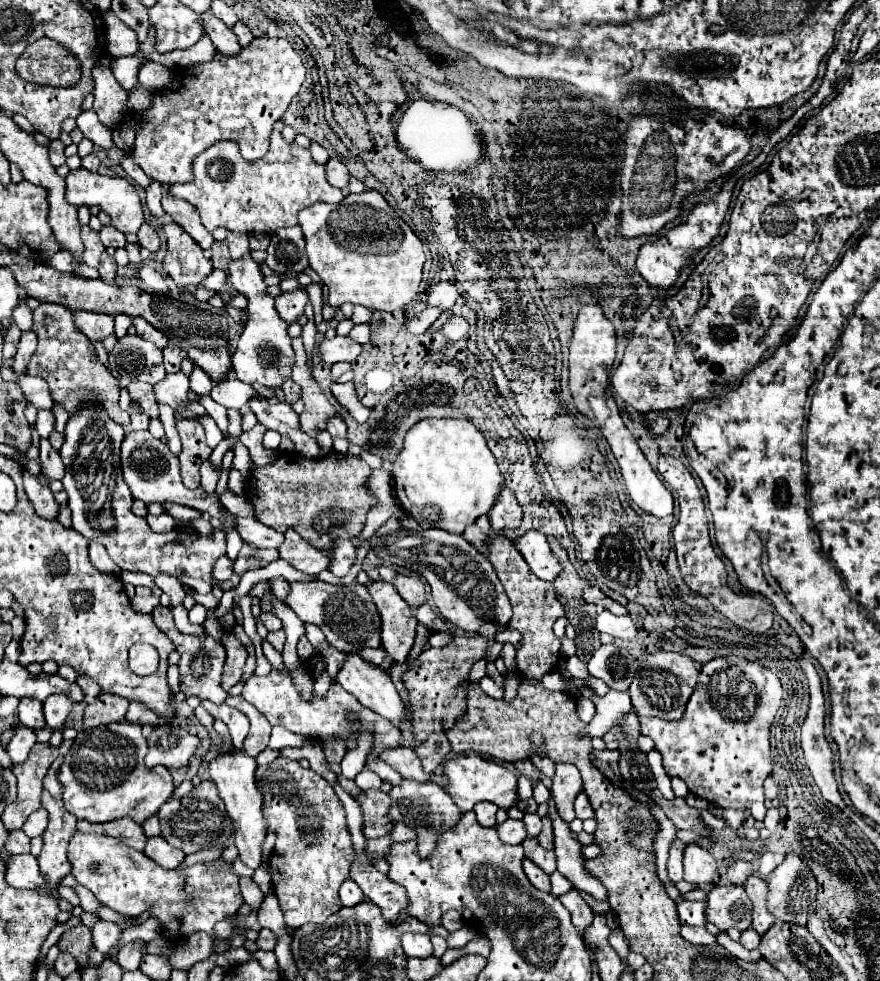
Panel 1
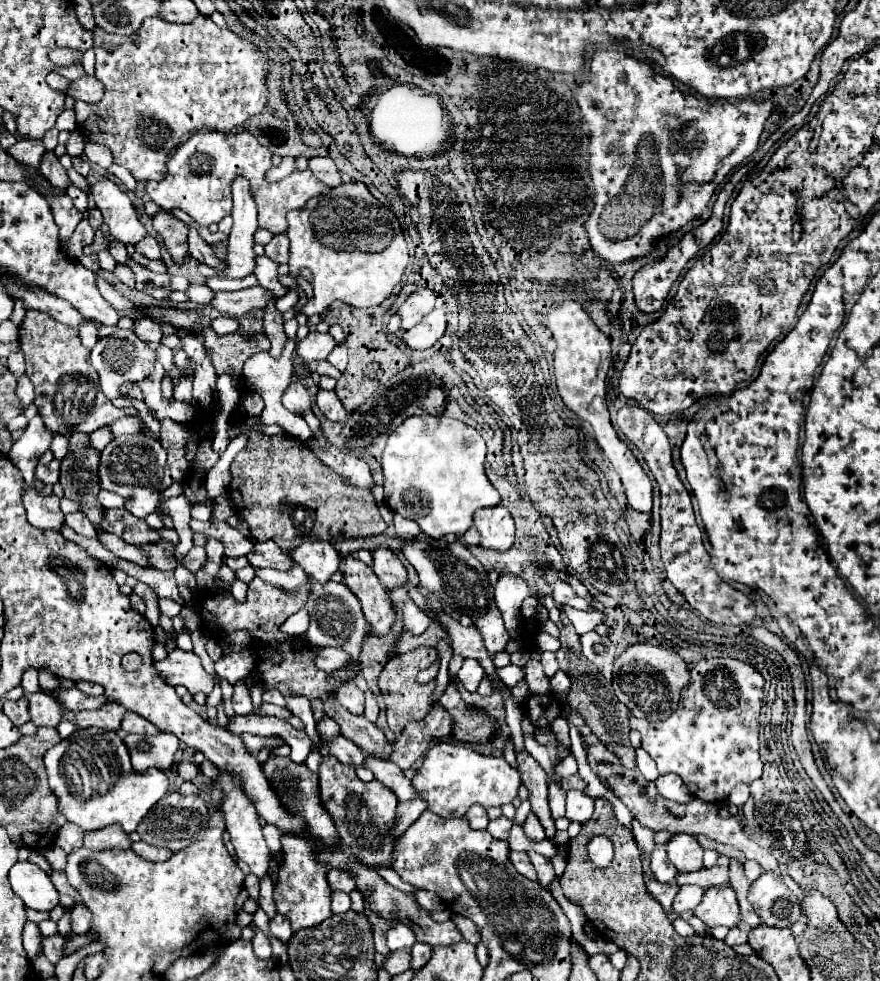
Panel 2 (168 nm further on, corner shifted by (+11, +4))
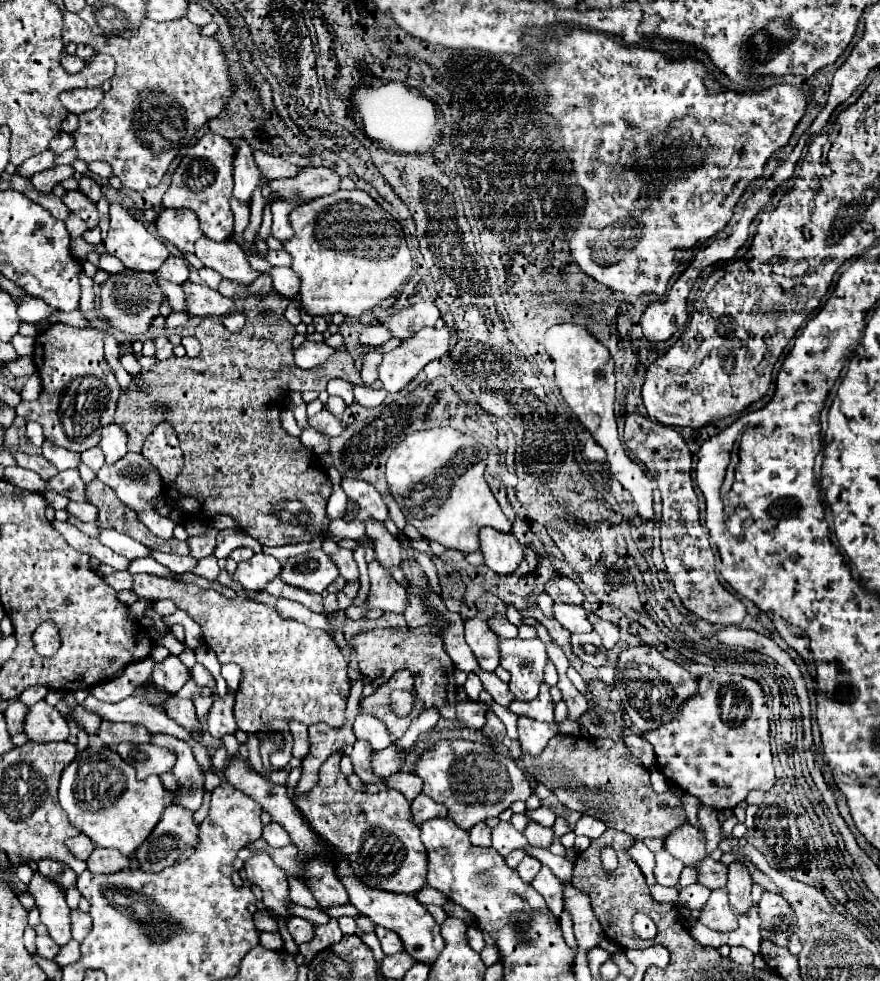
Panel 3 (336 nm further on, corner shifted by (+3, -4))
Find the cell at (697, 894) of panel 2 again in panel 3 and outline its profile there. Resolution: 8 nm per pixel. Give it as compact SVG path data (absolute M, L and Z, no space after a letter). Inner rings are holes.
M691 884L691 886L681 888L681 892L679 892L679 904L685 906L685 908L689 908L689 910L693 910L693 908L699 910L709 900L709 894L711 894L709 888L705 888L701 884Z

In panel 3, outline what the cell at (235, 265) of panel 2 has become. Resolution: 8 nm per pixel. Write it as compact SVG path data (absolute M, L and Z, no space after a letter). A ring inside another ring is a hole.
M245 138L235 146L233 156L233 178L235 178L235 190L233 194L247 204L253 190L261 184L261 172L257 170L257 164L253 160L253 150L245 142Z

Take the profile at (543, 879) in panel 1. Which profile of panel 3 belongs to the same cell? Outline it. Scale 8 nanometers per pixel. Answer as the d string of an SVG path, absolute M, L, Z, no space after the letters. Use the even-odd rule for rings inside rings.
M525 856L525 860L517 866L517 874L519 874L525 882L531 882L531 880L537 876L539 870L541 870L541 862L535 860L535 858L531 858L531 856Z

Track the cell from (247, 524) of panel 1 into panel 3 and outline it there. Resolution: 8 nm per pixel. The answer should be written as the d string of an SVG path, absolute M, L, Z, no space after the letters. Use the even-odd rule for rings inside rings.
M125 454L123 460L119 460L117 464L113 466L103 466L99 472L97 472L97 478L107 484L109 488L113 488L119 496L121 502L125 502L127 506L131 506L137 514L139 514L139 520L151 530L151 534L155 534L157 538L163 538L163 540L171 540L173 538L173 528L175 528L175 522L169 520L169 518L163 518L159 516L155 510L153 510L153 502L159 498L161 490L163 490L163 480L157 472L157 468L153 468L153 464L149 464L149 460L145 460L141 454Z

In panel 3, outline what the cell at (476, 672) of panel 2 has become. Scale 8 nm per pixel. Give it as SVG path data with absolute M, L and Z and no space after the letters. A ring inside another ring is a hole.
M469 674L469 678L467 678L467 682L465 682L463 690L465 690L465 694L467 694L469 698L477 700L477 698L479 698L479 692L483 690L483 684L481 684L479 676L477 676L477 674Z

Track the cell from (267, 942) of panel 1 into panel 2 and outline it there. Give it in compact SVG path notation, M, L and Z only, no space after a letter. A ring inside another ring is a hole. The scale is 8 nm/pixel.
M277 914L277 916L271 918L271 922L269 922L269 932L271 932L275 938L283 940L283 942L287 942L287 940L291 938L291 934L293 934L289 920L287 920L285 916L281 916L281 914Z

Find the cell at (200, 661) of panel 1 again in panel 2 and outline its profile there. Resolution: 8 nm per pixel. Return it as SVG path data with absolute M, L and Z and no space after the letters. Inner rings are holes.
M175 648L163 662L155 662L157 672L169 686L185 686L191 694L213 690L213 676L205 672L199 656L191 650Z

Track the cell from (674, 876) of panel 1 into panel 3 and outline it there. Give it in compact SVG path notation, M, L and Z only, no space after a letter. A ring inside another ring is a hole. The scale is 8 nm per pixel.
M661 850L657 856L657 866L655 866L655 880L657 884L663 884L663 886L677 886L679 882L679 860L669 856L669 852Z

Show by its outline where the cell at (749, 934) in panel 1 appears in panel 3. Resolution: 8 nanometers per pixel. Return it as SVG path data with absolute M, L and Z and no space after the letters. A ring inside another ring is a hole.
M741 946L731 948L729 958L733 958L737 964L753 964L753 952L747 948L741 948Z

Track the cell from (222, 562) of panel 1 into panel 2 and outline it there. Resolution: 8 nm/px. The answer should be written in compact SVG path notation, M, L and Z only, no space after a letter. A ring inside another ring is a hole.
M193 546L193 548L189 550L189 554L183 558L185 568L191 570L193 574L199 572L199 570L205 566L205 562L207 562L207 554L205 554L205 548L201 548L201 546Z

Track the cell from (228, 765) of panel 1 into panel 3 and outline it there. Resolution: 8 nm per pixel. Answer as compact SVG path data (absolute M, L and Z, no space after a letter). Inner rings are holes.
M257 852L253 858L245 862L247 880L261 888L263 892L263 904L265 908L279 920L287 924L291 912L289 912L289 886L285 872L273 864L273 860L265 852Z

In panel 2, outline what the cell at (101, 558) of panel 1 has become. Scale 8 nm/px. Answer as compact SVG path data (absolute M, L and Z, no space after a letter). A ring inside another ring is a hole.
M73 512L73 514L67 514L65 516L65 522L79 534L79 536L85 536L85 538L95 538L97 532L93 528L93 524L85 518L83 512Z

